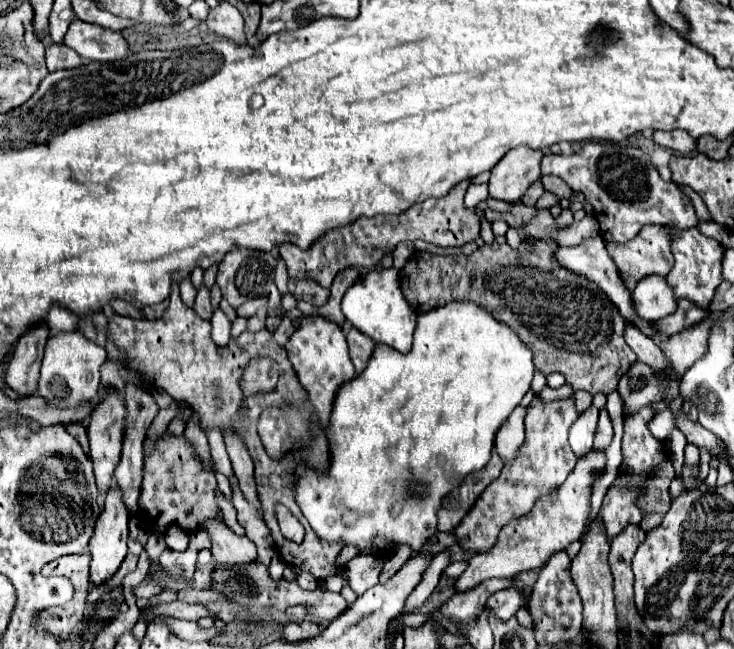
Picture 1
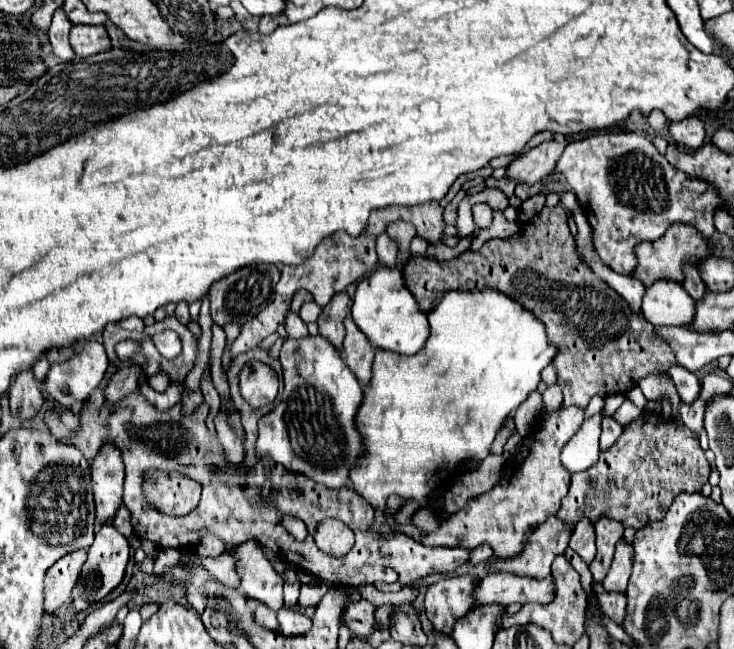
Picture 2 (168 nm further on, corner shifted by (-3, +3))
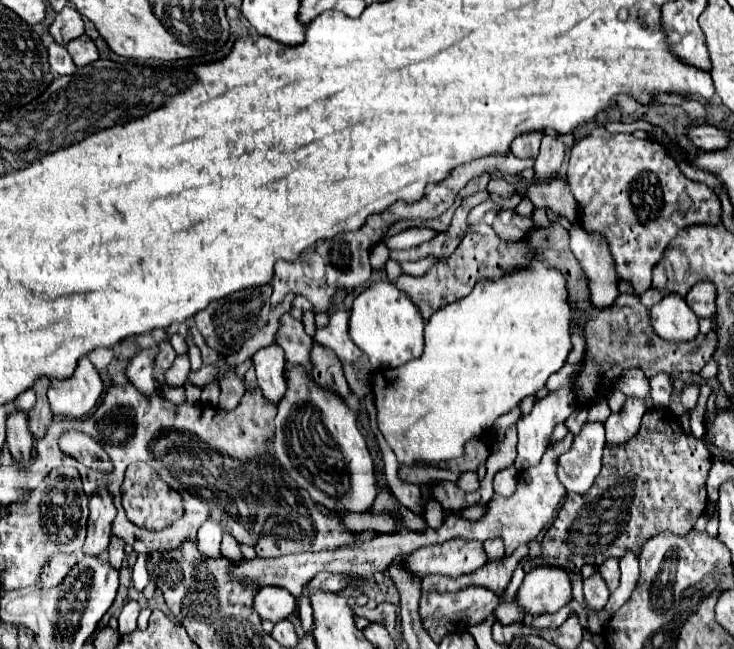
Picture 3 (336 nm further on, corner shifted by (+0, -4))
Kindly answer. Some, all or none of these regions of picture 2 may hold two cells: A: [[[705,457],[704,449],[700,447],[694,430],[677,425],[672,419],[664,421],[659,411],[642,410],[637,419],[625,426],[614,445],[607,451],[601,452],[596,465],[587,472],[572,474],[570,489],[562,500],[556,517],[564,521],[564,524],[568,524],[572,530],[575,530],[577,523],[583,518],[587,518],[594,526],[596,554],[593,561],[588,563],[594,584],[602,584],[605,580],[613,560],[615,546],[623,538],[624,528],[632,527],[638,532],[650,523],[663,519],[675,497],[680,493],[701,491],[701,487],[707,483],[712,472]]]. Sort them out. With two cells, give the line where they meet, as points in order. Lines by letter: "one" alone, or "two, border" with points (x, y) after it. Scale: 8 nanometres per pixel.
A: two, border (594, 526), (595, 522), (603, 516), (617, 520), (624, 527)

